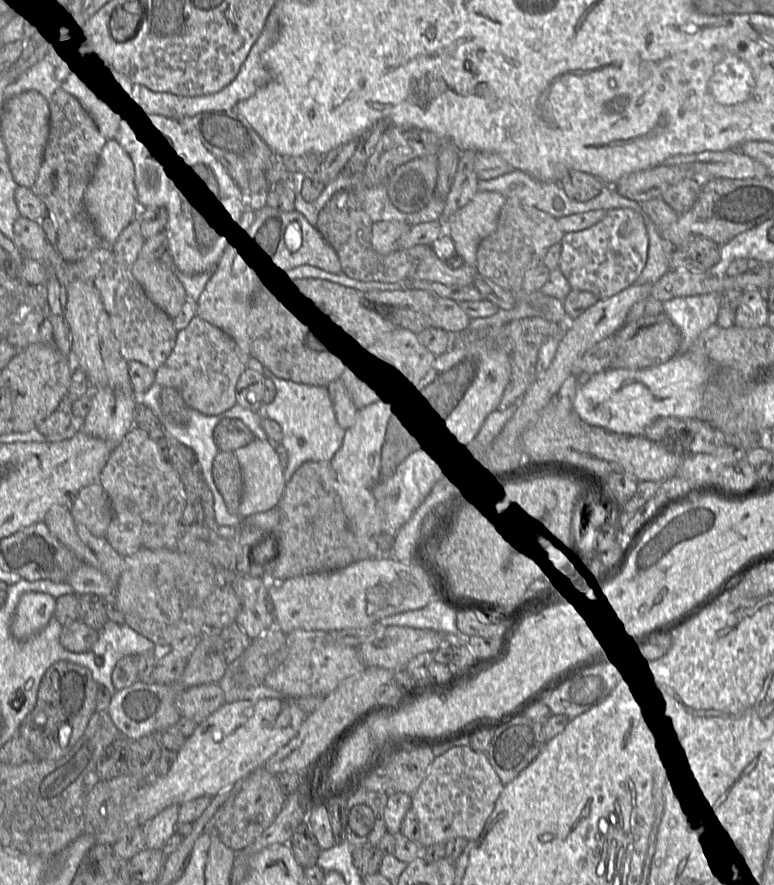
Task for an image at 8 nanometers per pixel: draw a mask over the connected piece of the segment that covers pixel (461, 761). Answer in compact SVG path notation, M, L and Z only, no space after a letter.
M457 746L435 757L426 777L412 794L411 809L419 823L417 844L422 849L456 837L475 841L503 787L484 752L475 752L470 746Z

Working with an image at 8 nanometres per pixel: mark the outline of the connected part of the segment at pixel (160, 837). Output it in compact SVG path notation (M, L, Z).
M173 804L162 810L145 826L145 845L161 849L175 832L180 805Z

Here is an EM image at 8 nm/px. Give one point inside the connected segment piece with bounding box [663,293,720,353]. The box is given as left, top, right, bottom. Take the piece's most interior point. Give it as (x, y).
(693, 314)

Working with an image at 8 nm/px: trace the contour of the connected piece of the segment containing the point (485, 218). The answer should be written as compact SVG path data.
M477 191L471 201L445 225L455 251L466 264L475 267L478 246L496 229L505 201L505 197L498 192Z

